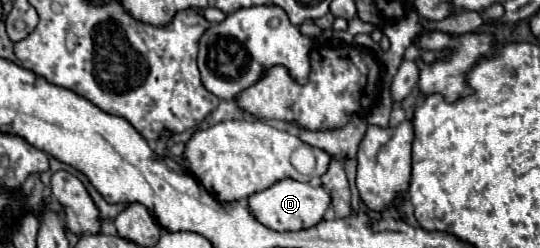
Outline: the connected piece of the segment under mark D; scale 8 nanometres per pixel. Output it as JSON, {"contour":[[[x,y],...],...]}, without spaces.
{"contour":[[[281,179],[273,187],[259,191],[249,197],[249,209],[267,227],[275,231],[299,231],[309,229],[323,221],[325,213],[331,209],[331,195],[325,187],[313,187],[311,183],[299,183],[293,179]]]}

